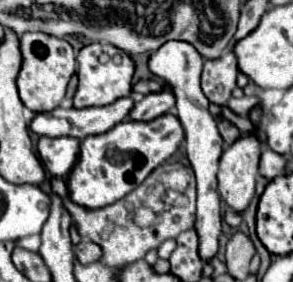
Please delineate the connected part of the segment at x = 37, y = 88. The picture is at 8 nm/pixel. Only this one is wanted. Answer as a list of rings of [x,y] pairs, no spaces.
[[[24,33],[22,41],[22,69],[18,75],[18,91],[28,109],[34,113],[56,109],[66,95],[66,85],[74,75],[74,49],[68,41],[46,33]]]

